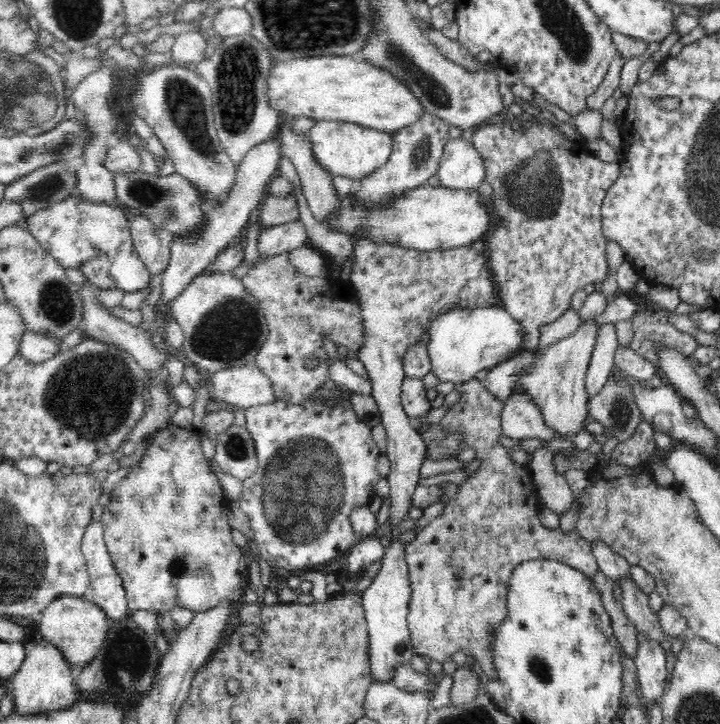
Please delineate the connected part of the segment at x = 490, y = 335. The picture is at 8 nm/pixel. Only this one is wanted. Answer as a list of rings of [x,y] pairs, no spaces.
[[[502,306],[454,308],[437,317],[429,328],[428,356],[431,371],[441,382],[464,383],[480,370],[490,370],[498,363],[523,350],[523,332]]]

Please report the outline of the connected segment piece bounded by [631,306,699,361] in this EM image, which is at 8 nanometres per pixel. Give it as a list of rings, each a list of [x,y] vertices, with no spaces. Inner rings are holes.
[[[640,308],[632,318],[633,338],[631,348],[642,358],[655,361],[660,342],[678,345],[680,353],[690,356],[699,345],[696,338],[670,324],[657,308]]]

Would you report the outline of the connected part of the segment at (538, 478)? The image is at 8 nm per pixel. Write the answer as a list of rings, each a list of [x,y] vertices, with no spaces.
[[[543,446],[532,451],[529,460],[532,482],[540,502],[562,517],[573,503],[573,490],[564,475],[556,471],[553,454]]]

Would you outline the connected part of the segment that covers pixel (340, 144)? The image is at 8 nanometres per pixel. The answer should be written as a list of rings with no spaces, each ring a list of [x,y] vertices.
[[[319,120],[307,134],[316,161],[333,177],[348,177],[353,181],[360,181],[386,164],[392,152],[393,133],[366,128],[356,123]]]

